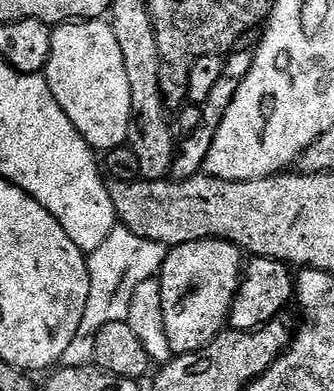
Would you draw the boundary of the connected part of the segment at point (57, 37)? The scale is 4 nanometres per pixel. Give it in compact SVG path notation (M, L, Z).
M73 21L59 24L52 32L50 57L46 68L46 78L54 101L62 105L66 117L82 133L82 137L97 152L103 153L127 144L132 102L130 101L130 81L126 77L126 65L122 65L122 49L114 38L111 26L104 21Z

